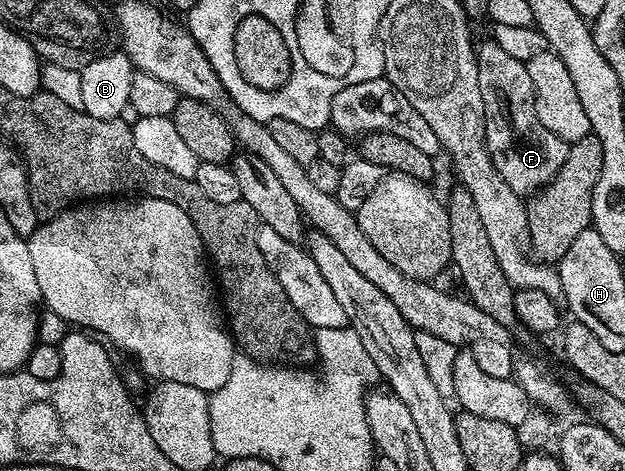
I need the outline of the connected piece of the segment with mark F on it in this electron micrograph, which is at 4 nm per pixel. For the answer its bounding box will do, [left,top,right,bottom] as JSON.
[477,40,569,196]

